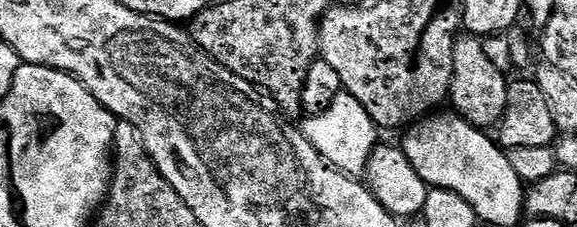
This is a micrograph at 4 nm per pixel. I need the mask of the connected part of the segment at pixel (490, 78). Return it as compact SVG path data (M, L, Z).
M471 35L459 38L454 47L453 79L450 94L451 108L477 129L487 130L488 125L499 126L508 102L509 78L486 55L483 40Z

